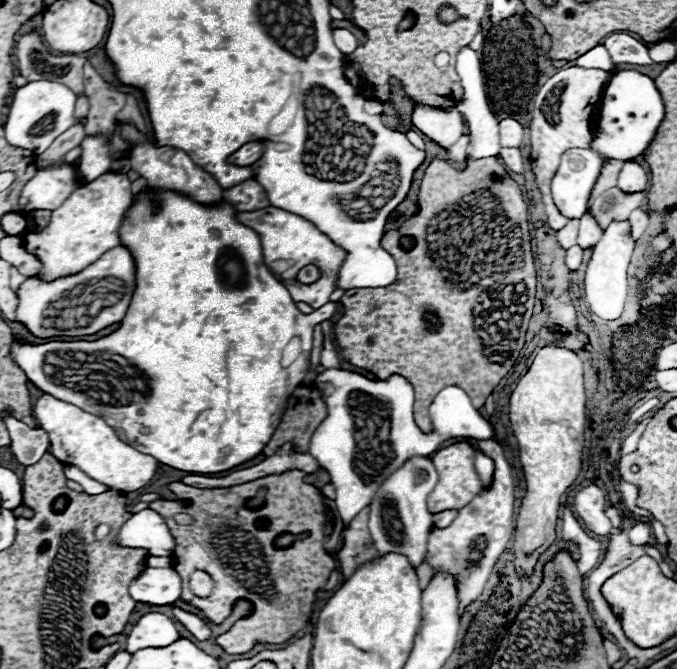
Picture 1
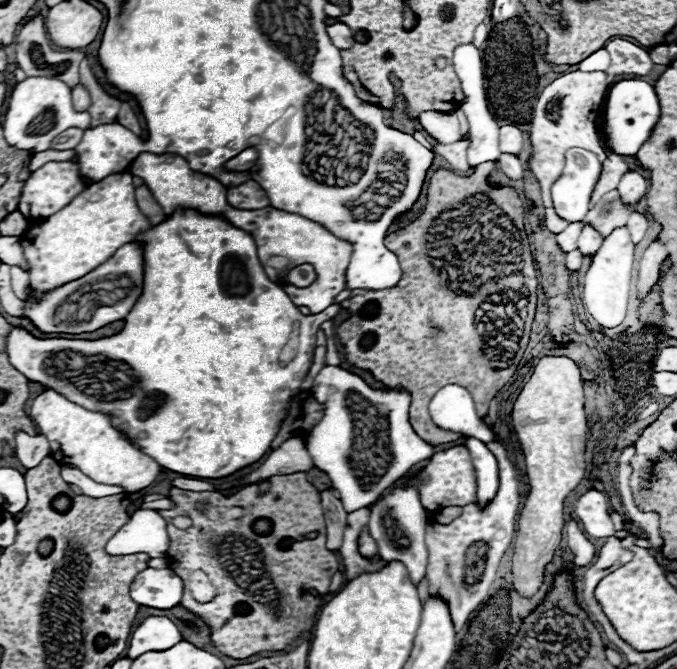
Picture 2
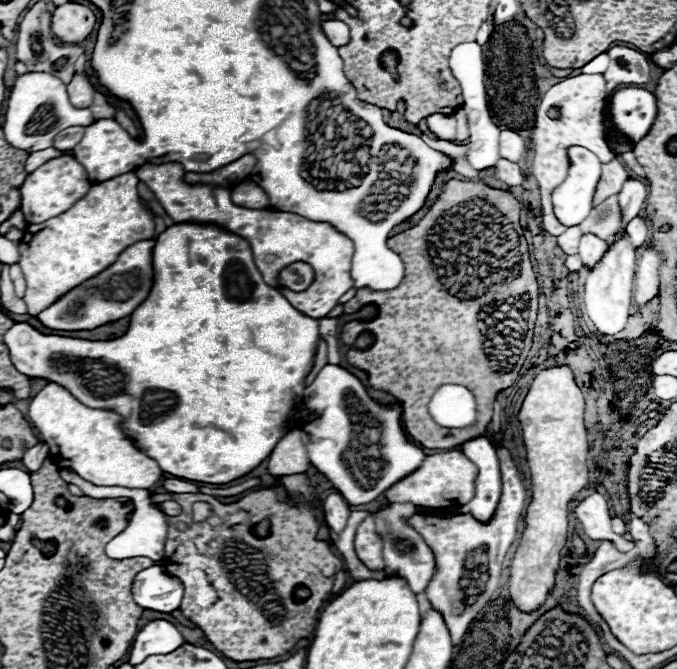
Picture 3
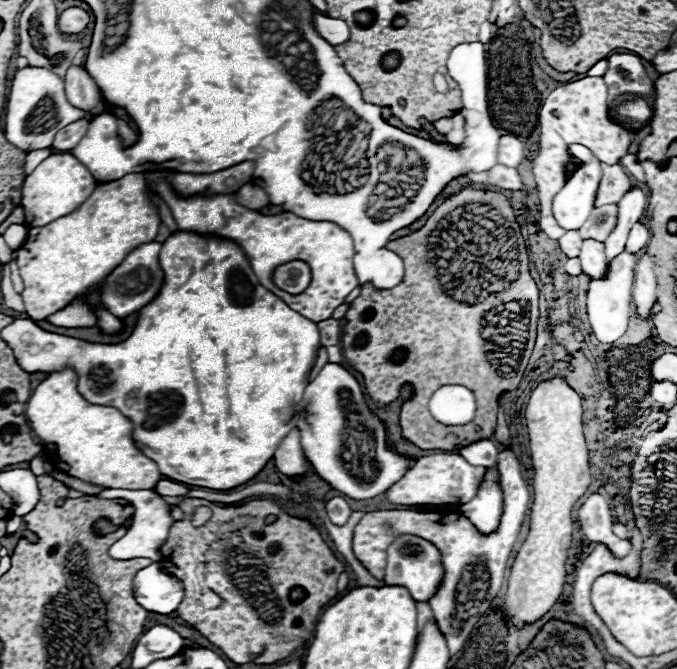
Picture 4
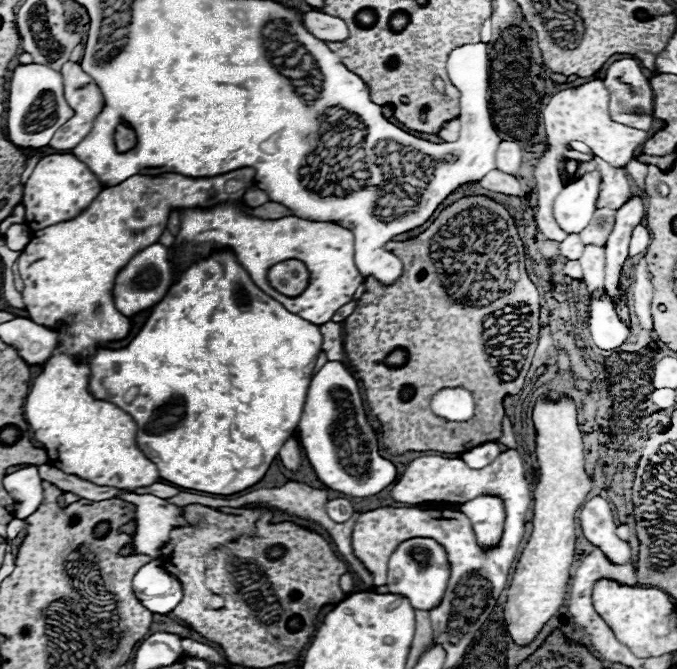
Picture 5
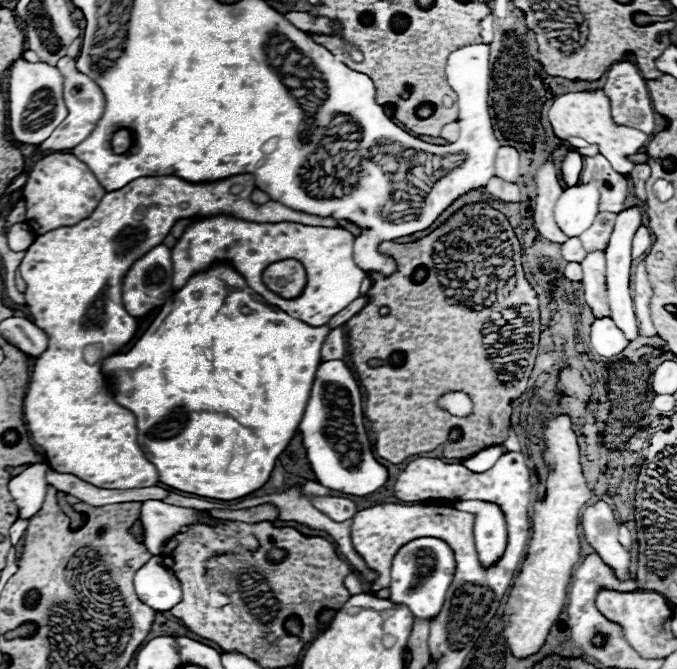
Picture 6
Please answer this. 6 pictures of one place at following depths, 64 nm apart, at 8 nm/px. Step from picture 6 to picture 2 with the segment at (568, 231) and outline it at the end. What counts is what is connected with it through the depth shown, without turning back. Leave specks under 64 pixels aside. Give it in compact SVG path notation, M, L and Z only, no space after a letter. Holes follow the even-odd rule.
M580 148L566 152L564 172L552 184L552 202L556 214L568 222L582 222L590 210L590 196L600 176L600 160Z

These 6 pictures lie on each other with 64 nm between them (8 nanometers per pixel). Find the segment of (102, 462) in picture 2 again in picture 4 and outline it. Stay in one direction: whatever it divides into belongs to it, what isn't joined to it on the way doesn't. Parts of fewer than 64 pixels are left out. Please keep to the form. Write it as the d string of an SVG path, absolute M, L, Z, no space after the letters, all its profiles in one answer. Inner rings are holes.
M72 370L48 374L30 396L26 418L48 450L48 460L52 460L50 464L56 470L104 488L152 490L162 480L156 462L144 456L132 442L132 422L116 408L88 404L76 392L76 376Z

